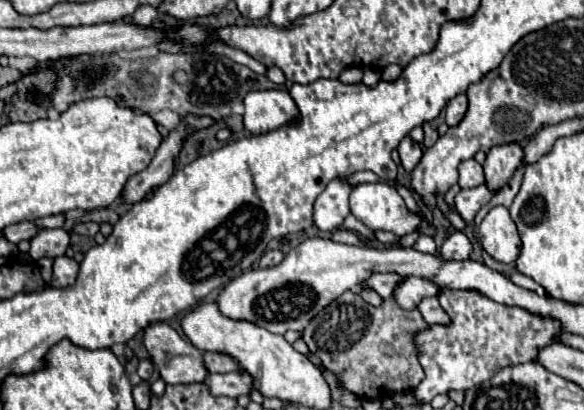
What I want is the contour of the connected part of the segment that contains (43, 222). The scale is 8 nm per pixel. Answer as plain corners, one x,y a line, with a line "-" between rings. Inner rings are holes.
51,215
51,217
41,217
35,221
35,225
39,229
55,229
55,227
61,227
65,221
65,215

